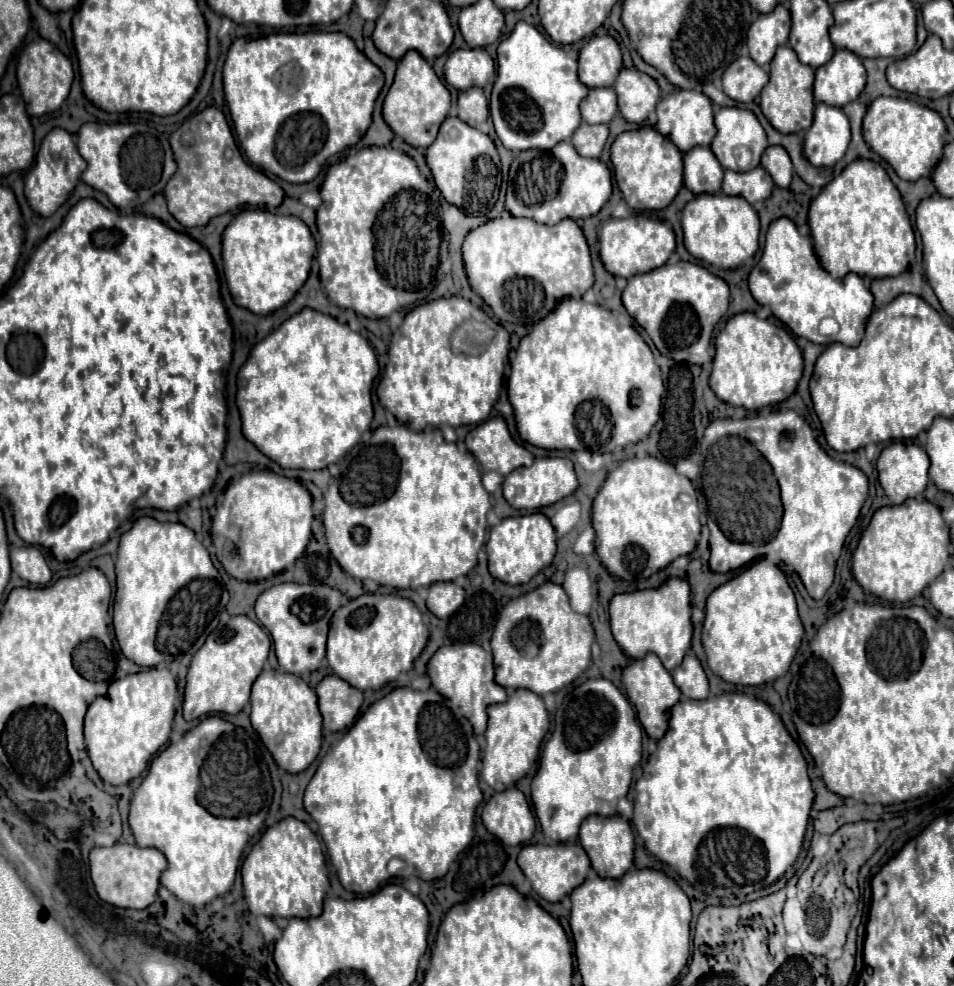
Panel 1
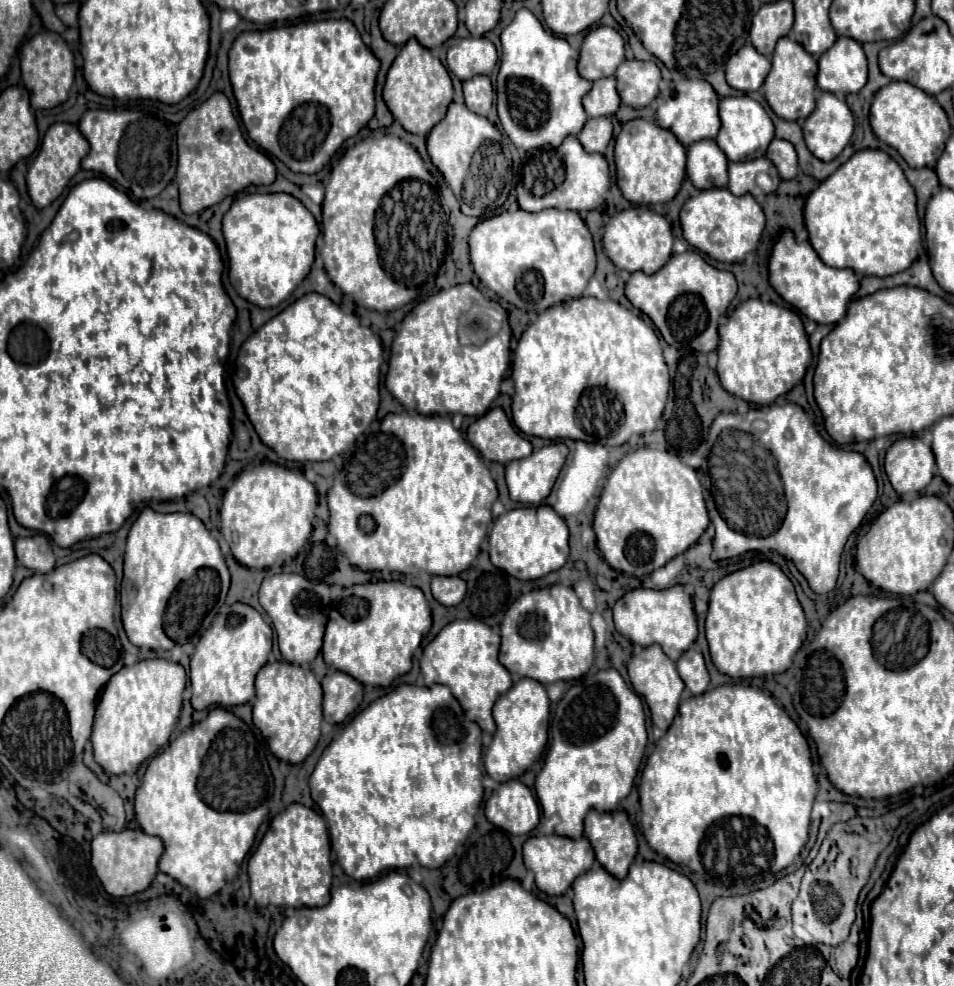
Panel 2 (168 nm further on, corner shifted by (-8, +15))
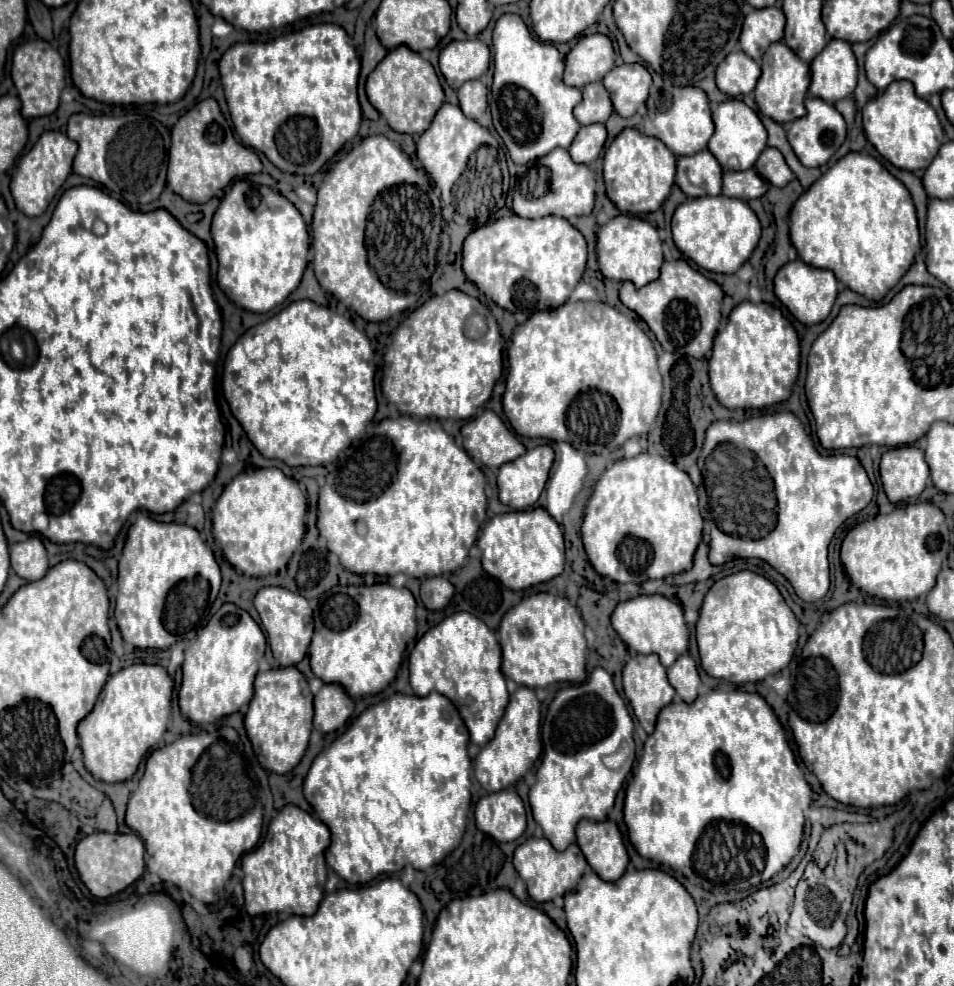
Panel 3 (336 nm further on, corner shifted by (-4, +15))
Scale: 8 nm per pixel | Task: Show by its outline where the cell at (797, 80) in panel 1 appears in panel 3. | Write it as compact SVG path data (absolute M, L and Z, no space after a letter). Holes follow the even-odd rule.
M772 43L762 57L762 75L756 83L754 95L756 95L756 105L758 109L766 115L772 117L776 123L790 123L806 113L804 109L804 97L810 87L810 65L800 61L788 45Z

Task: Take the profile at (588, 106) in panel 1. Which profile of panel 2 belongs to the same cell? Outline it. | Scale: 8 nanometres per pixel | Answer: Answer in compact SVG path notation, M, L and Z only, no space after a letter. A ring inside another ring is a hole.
M604 77L600 81L592 83L592 89L582 99L584 109L588 117L600 117L600 115L614 115L620 107L620 95L616 91L616 77Z

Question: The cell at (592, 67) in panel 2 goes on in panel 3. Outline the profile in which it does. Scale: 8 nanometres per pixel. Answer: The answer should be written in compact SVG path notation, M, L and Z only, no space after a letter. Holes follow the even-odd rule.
M586 35L576 41L564 59L564 83L584 87L602 77L614 67L614 47L606 35Z

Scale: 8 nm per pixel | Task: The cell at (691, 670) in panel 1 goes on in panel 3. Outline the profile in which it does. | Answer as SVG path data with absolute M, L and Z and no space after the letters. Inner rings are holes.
M690 655L678 657L676 663L668 667L668 681L686 703L692 703L698 697L700 687L700 677L694 659Z

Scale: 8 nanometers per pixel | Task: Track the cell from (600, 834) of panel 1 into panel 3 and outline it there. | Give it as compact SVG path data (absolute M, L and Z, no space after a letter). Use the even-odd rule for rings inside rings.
M612 819L594 823L580 821L576 827L576 843L580 845L588 865L604 881L618 881L628 865L628 853L622 835Z

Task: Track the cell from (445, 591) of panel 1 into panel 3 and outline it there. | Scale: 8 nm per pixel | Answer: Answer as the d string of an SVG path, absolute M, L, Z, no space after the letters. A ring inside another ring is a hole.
M430 577L420 585L420 599L426 609L438 611L448 605L454 595L454 587L446 577Z

